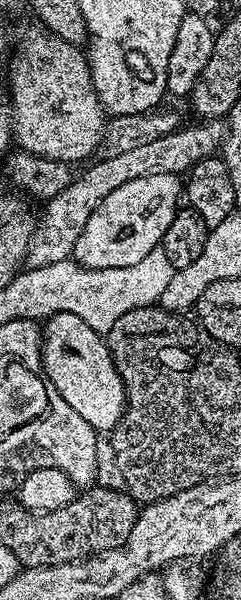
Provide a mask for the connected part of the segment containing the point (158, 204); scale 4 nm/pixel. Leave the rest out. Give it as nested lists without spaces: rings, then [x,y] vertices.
[[[164,176],[135,178],[131,185],[132,192],[133,200],[110,199],[107,204],[109,228],[90,227],[87,242],[78,244],[75,259],[82,268],[135,266],[142,258],[147,258],[151,250],[159,247],[161,239],[167,234],[167,226],[171,226],[179,211],[176,206],[177,196],[179,200],[178,181]]]

